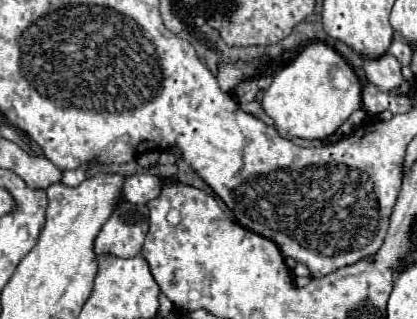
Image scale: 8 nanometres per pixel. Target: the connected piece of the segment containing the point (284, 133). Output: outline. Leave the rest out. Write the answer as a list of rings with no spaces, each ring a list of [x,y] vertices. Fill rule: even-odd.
[[[317,41],[307,45],[303,53],[275,73],[273,83],[263,93],[261,107],[275,121],[275,129],[281,137],[325,139],[361,107],[361,83],[351,65],[333,47]]]

